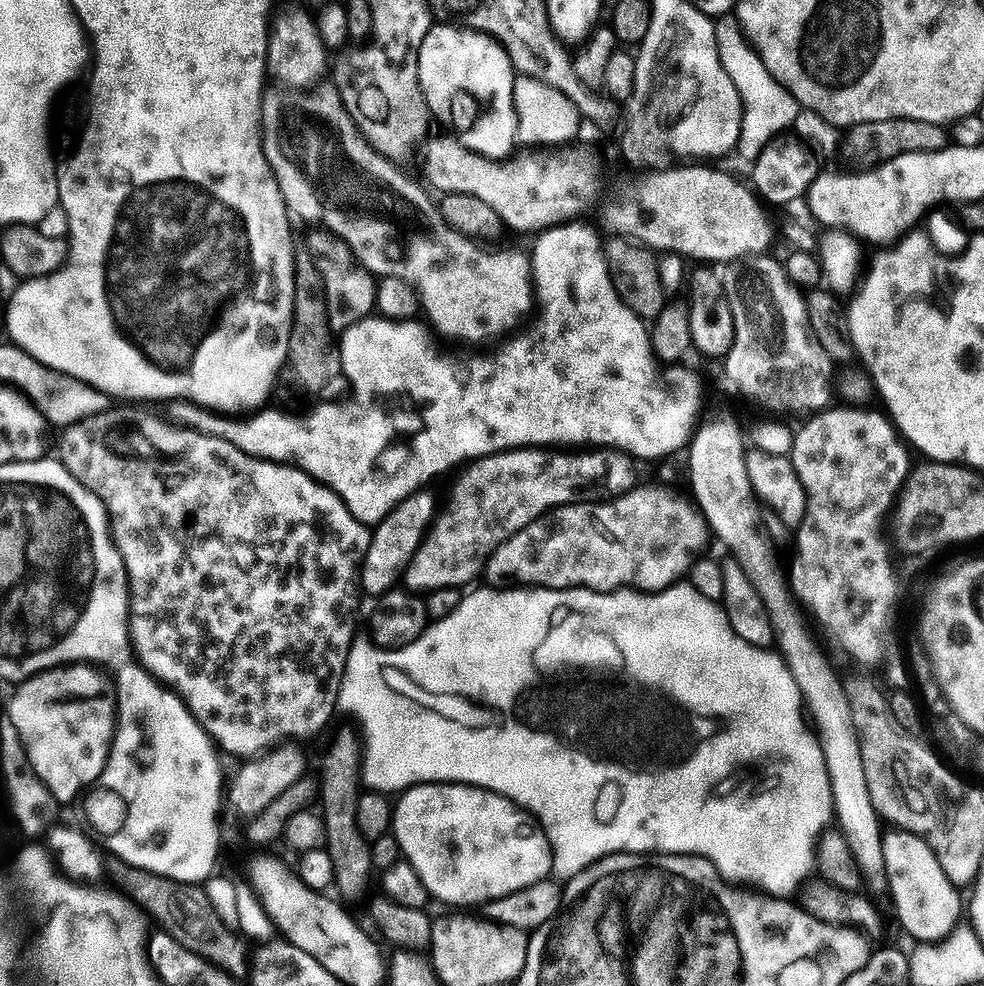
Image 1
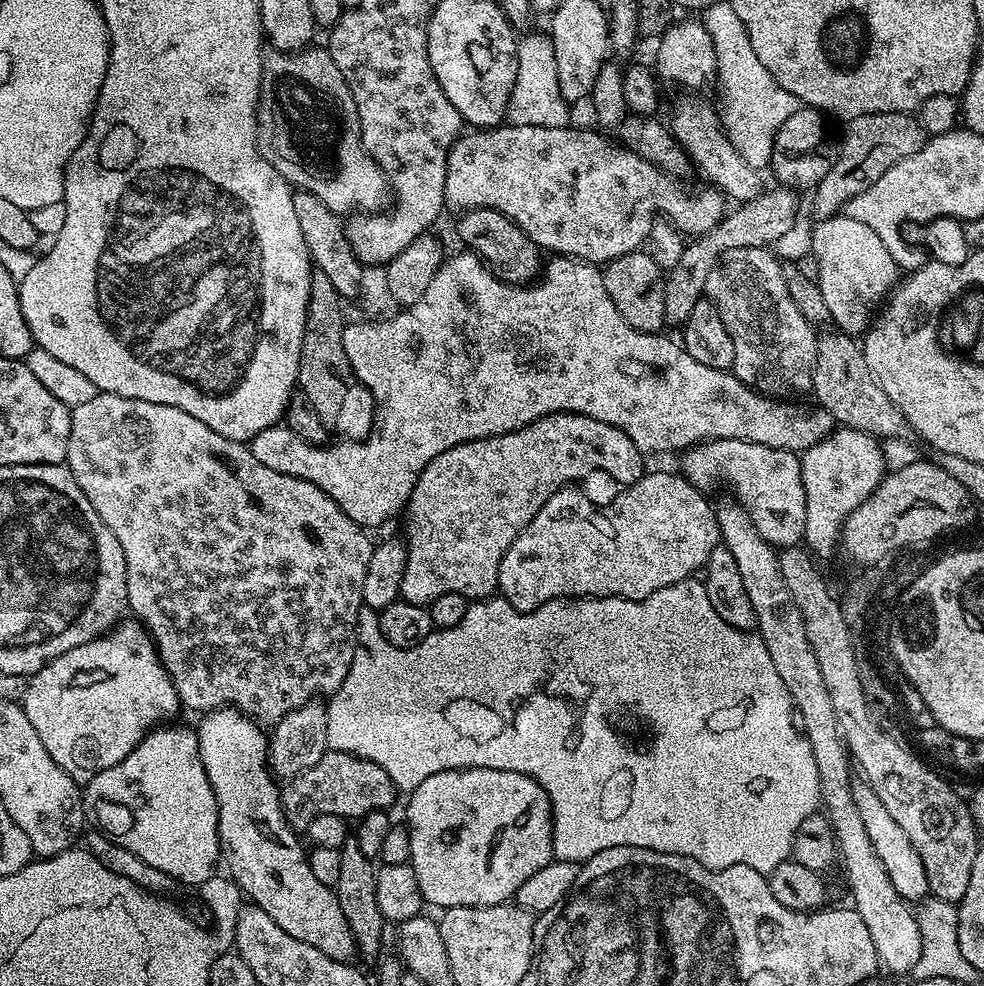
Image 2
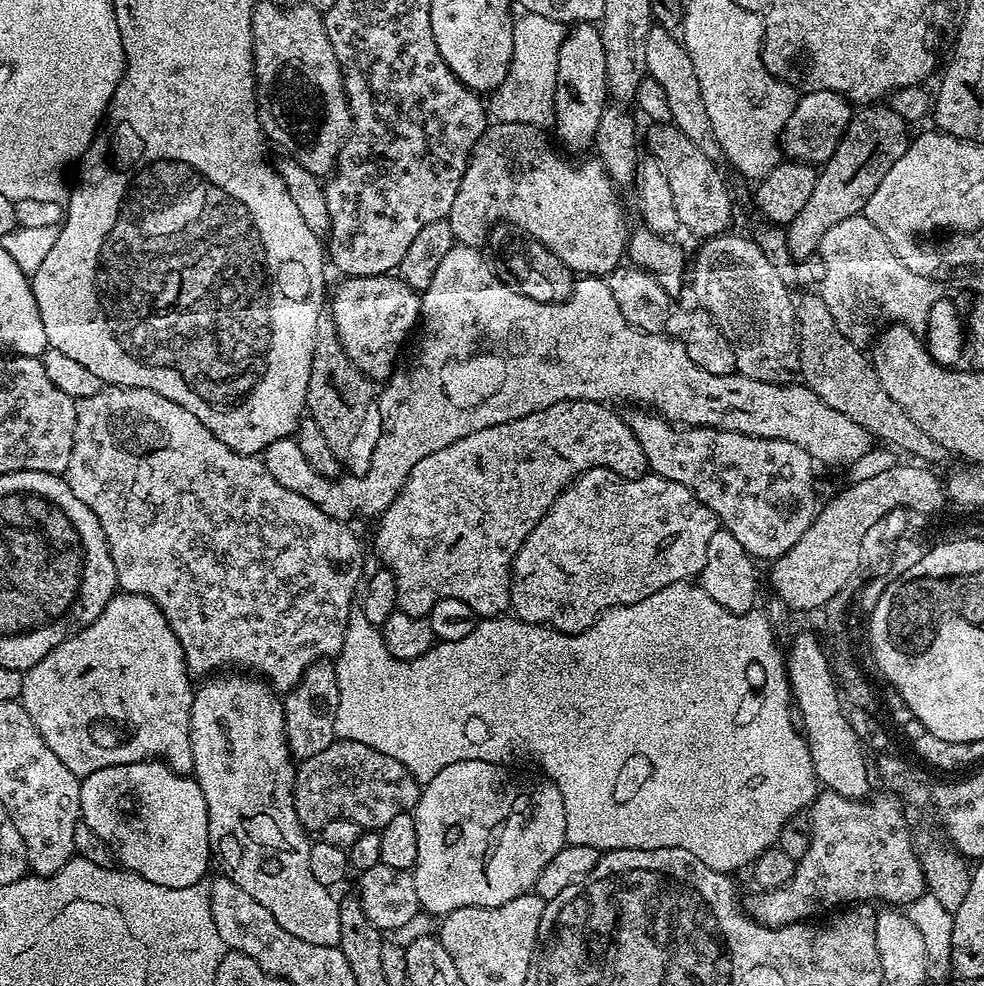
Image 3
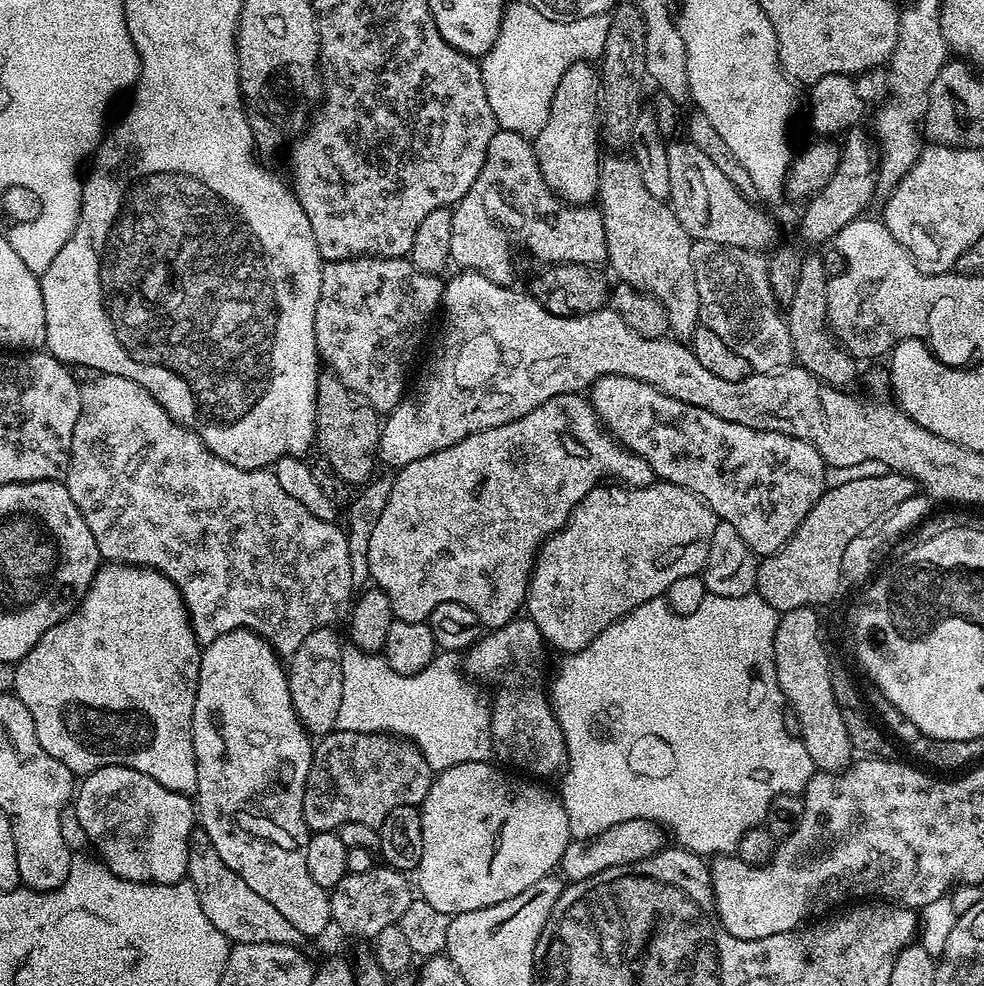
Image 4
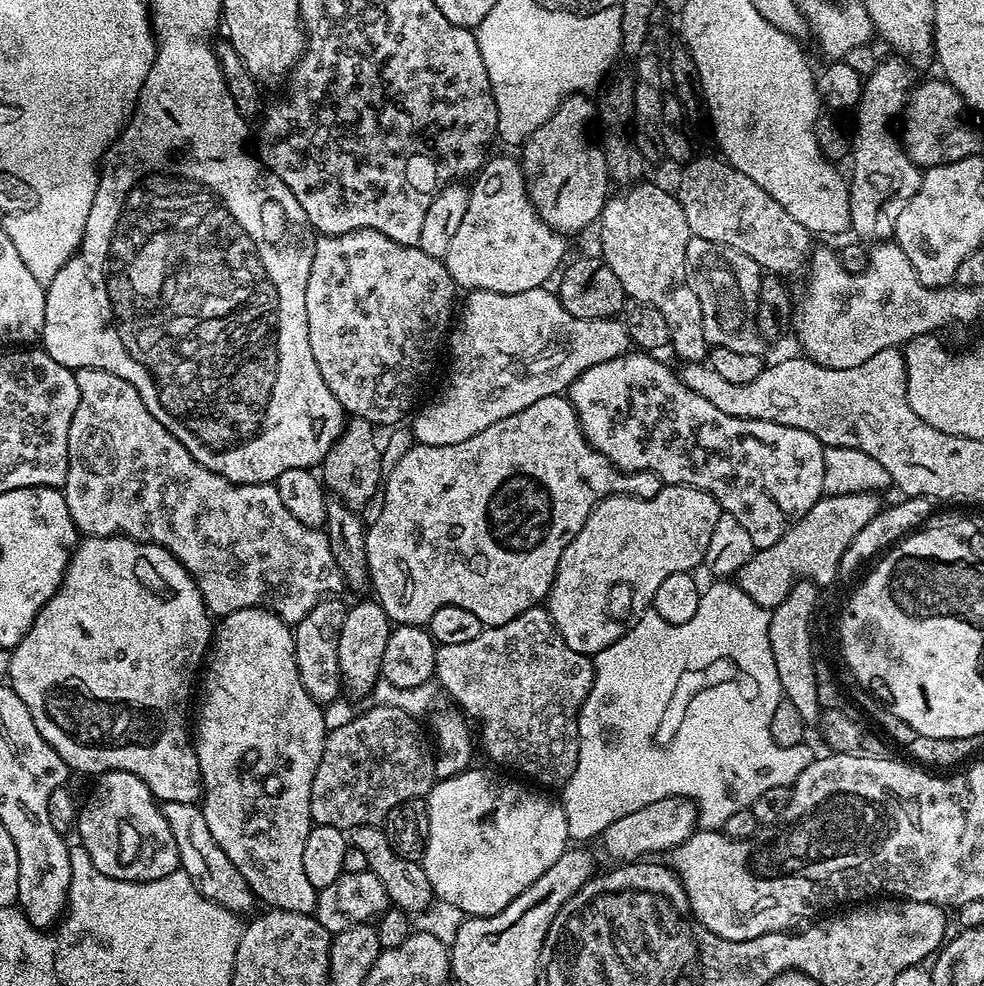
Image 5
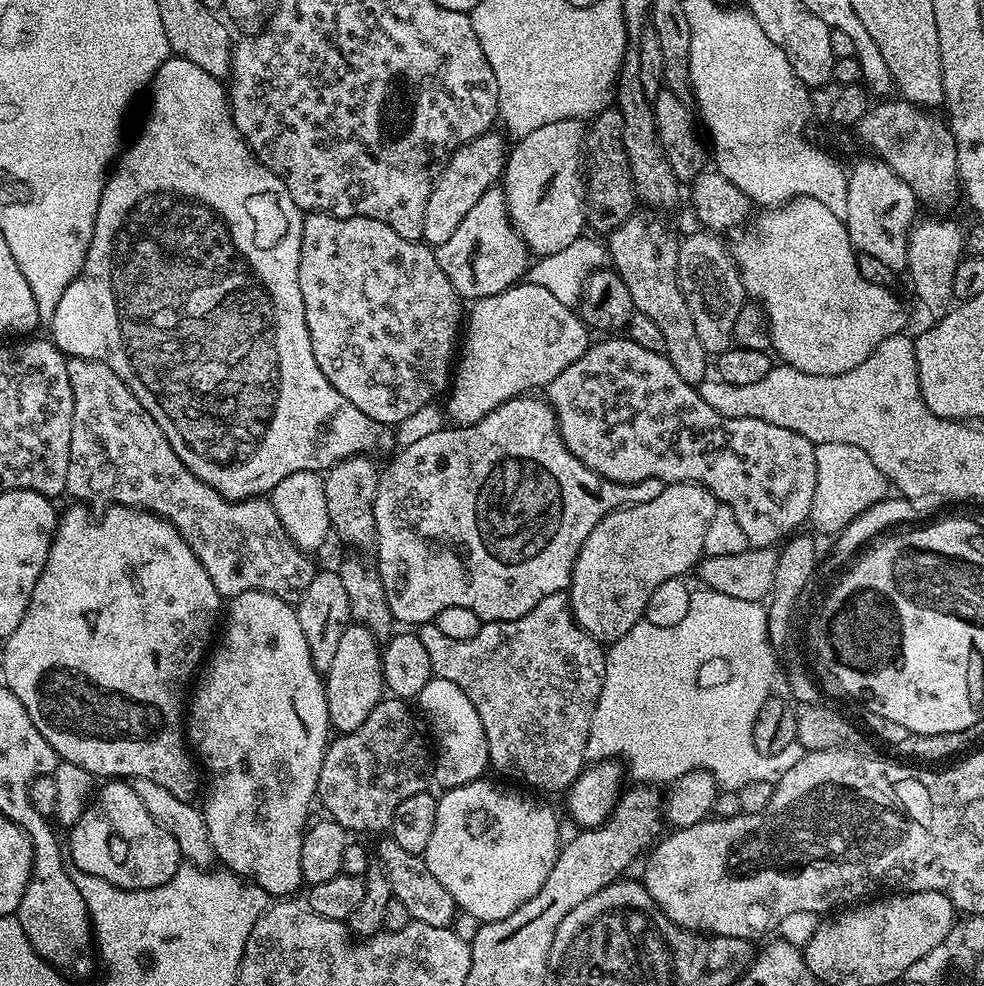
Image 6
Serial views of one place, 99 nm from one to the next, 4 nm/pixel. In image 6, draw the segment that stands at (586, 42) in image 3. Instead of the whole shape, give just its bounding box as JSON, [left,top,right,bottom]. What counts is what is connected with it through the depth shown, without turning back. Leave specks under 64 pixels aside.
[502,120,586,257]

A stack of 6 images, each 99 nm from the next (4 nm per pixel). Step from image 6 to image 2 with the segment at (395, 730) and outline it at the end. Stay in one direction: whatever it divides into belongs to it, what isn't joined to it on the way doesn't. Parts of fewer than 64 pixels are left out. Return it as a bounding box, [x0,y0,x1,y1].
[280,752,398,834]

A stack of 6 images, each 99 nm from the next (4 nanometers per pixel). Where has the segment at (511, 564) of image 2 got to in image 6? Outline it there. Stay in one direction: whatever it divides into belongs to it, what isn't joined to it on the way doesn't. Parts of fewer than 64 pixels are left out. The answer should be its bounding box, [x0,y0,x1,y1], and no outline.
[566,482,717,646]

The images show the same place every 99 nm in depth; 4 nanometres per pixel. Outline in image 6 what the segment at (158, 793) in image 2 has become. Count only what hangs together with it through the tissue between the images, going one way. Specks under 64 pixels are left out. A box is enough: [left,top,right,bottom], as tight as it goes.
[66,778,182,892]

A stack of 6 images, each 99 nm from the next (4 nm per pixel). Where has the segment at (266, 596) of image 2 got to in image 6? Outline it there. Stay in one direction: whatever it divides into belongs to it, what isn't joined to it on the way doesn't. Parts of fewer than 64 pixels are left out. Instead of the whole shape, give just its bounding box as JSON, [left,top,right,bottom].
[66,356,318,598]

